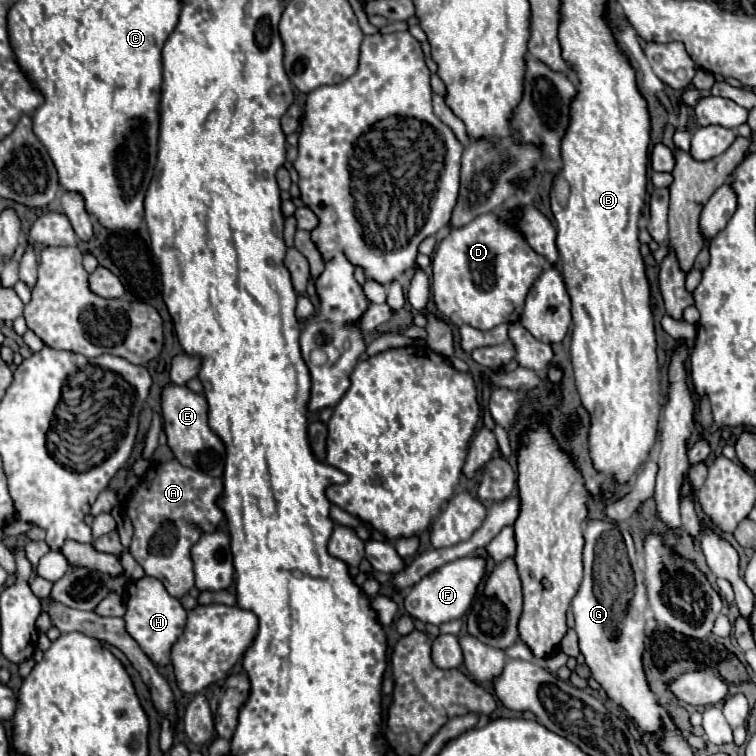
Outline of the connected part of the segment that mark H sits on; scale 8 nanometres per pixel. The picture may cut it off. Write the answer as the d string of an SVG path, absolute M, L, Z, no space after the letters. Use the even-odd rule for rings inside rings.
M144 577L140 581L132 581L126 591L126 615L124 615L128 633L140 643L144 653L156 663L166 665L170 661L170 647L182 635L182 627L186 623L186 611L177 598L168 595L164 585L158 579Z

